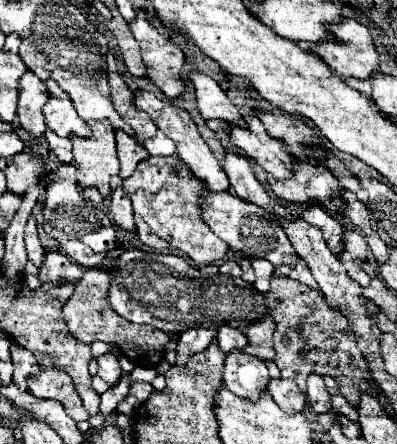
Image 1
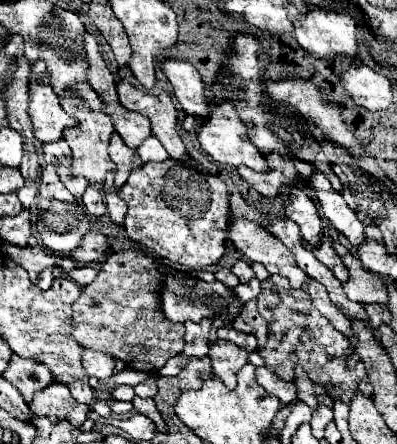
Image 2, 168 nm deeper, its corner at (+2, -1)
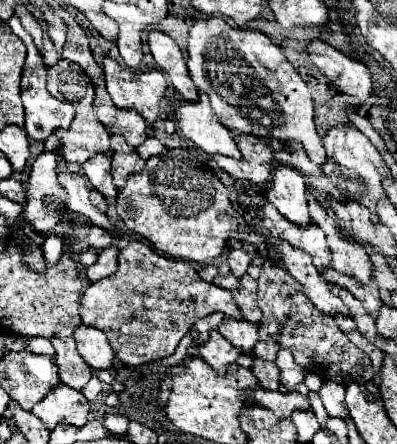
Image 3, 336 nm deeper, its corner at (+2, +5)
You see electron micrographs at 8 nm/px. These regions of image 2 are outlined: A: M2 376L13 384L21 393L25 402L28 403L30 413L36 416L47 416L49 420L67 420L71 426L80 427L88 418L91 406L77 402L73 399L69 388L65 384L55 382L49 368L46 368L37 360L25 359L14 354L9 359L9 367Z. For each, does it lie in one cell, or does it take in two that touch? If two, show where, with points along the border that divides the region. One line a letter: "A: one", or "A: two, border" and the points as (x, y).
A: two, border (53, 381), (41, 387), (28, 403)

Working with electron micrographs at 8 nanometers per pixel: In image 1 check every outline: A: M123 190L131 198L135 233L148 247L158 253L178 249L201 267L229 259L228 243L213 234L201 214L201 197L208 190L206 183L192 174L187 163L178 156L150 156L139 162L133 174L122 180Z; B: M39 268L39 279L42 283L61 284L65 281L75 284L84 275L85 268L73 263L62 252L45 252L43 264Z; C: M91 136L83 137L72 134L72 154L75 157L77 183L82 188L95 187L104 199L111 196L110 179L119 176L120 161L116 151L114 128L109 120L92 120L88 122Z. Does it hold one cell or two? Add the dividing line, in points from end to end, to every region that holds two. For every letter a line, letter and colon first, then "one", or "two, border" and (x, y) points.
A: one
B: one
C: one

